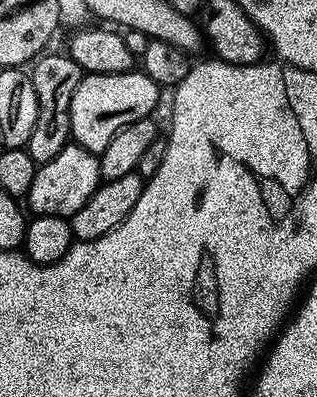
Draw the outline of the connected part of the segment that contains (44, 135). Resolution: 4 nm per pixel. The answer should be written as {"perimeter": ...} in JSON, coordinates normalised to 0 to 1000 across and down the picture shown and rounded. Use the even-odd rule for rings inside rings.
{"perimeter":[[[205,131],[158,134],[123,141],[91,176],[101,209],[114,219],[114,320],[101,320],[101,340],[88,350],[82,373],[101,401],[123,411],[161,406],[224,353],[221,343],[221,272],[227,239],[262,199],[262,179]]]}

